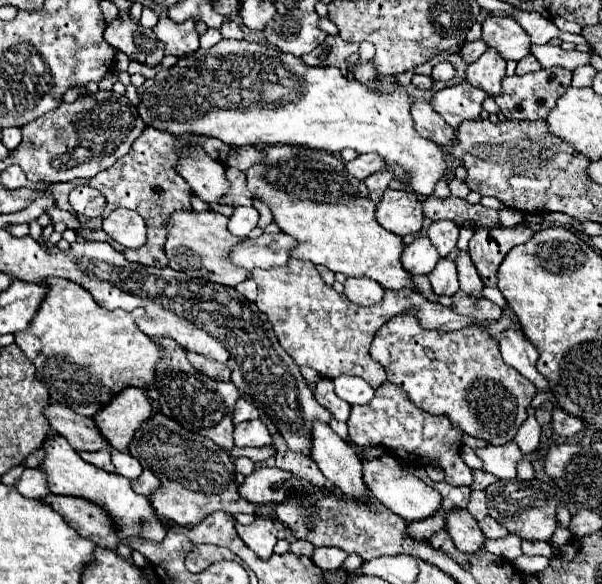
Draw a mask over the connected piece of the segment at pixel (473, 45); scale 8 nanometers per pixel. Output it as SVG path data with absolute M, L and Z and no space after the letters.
M474 40L474 42L466 42L460 50L460 56L466 64L472 64L478 60L480 54L484 54L484 50L488 50L488 44L484 44L482 40Z

